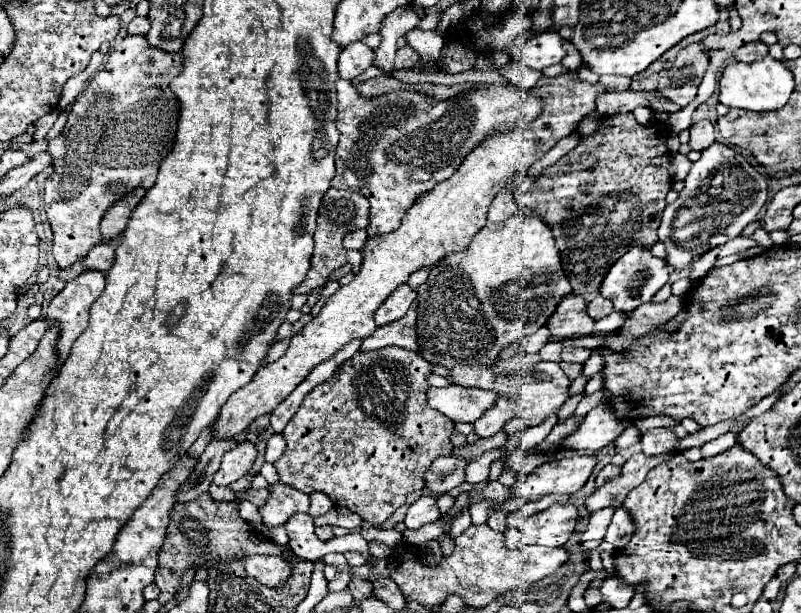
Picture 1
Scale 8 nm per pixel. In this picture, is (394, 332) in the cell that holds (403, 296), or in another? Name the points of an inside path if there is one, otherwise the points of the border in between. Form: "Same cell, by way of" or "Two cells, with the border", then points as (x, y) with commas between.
Two cells, with the border (378, 326), (388, 325), (404, 317), (412, 302), (416, 300)

